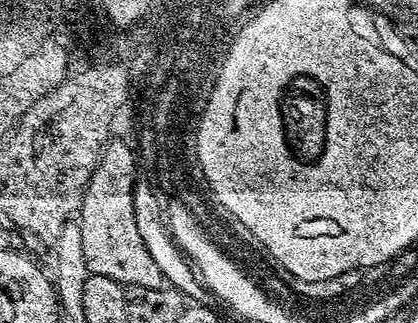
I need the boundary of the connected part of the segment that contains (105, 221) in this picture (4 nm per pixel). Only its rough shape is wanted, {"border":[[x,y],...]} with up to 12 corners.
{"border":[[112,139],[79,211],[90,273],[117,272],[117,206],[129,206],[139,157]]}

